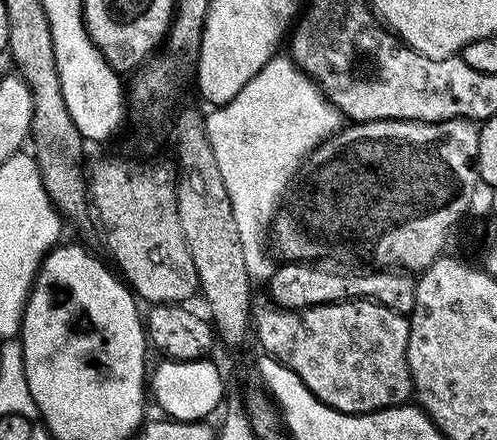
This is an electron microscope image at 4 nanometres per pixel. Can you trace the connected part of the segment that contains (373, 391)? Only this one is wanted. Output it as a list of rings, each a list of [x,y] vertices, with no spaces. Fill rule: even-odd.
[[[351,300],[305,306],[302,310],[273,308],[253,315],[252,330],[267,355],[285,364],[326,406],[342,414],[373,414],[389,406],[404,406],[411,401],[414,381],[408,368],[410,319],[384,308],[379,302]]]

